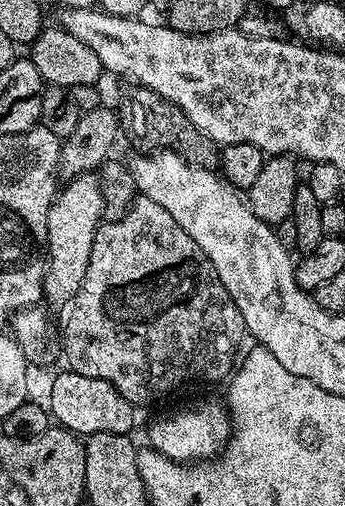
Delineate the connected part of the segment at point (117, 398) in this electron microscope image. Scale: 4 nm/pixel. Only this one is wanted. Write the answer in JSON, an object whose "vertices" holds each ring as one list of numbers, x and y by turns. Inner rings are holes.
{"vertices":[[63,372,53,379,52,390,48,393,48,401,46,400,47,408,57,426,77,435,128,433,131,430,134,407,114,386,90,375]]}

